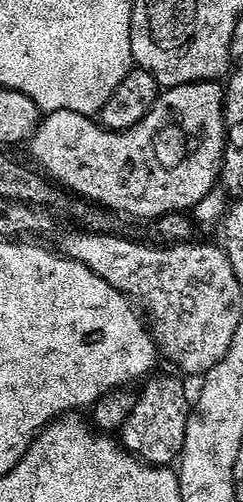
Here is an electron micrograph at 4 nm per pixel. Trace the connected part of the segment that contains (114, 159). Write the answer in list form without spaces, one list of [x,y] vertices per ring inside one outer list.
[[[193,81],[184,87],[163,88],[152,111],[148,111],[140,123],[127,129],[104,129],[93,116],[55,109],[39,120],[28,139],[33,164],[49,180],[111,211],[149,219],[157,219],[163,213],[189,210],[206,192],[215,188],[225,144],[224,89],[213,81]]]

